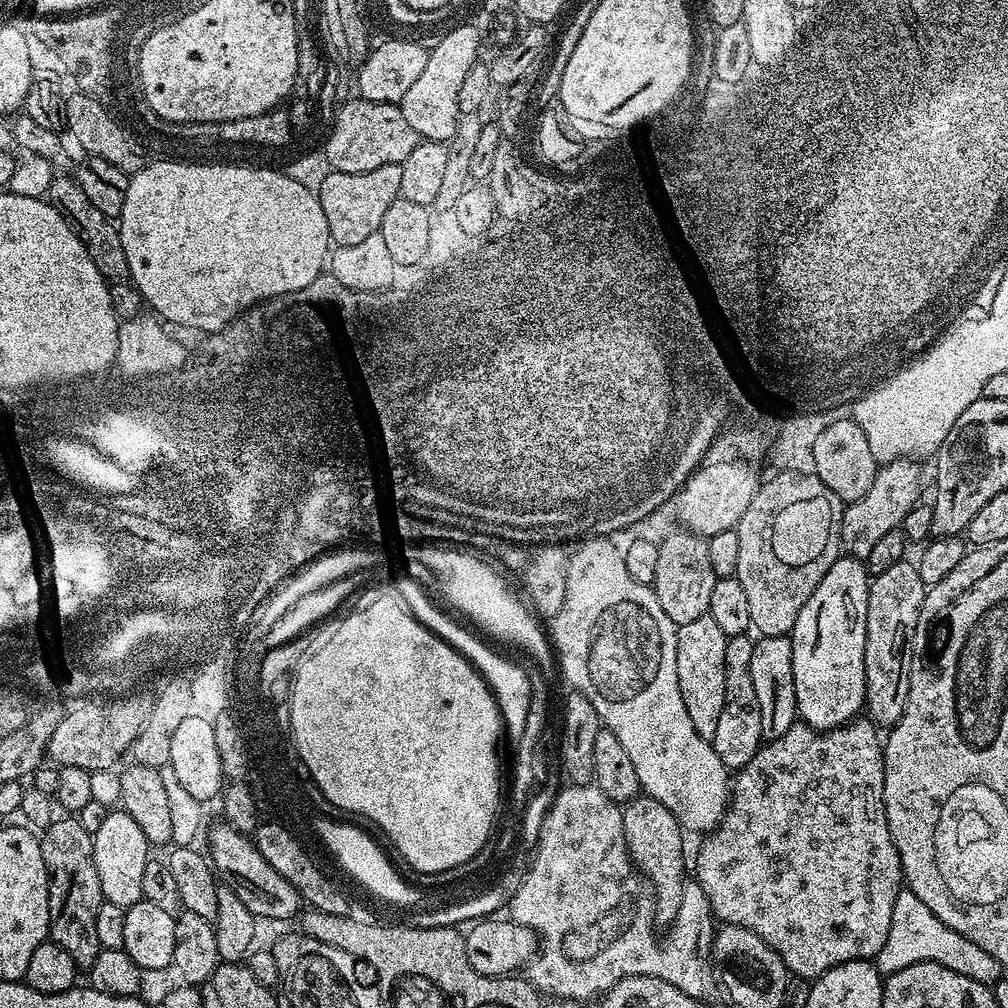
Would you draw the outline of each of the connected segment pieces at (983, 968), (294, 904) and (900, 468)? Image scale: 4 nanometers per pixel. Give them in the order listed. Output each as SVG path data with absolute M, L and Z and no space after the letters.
M902 890L898 898L894 898L894 914L890 918L890 934L886 934L886 946L876 957L874 963L881 973L897 972L906 966L914 966L918 962L938 962L946 966L946 970L954 970L958 974L966 974L966 978L974 978L974 982L982 982L989 986L995 985L1001 979L1002 969L1000 964L982 946L970 942L958 930L950 930L942 918L935 916L918 898L918 894Z
M218 822L208 836L208 848L210 862L217 873L225 872L226 875L233 876L237 885L245 884L256 895L244 896L244 904L253 916L265 916L268 920L288 920L301 911L302 901L298 890L294 890L294 886L290 886L290 882L286 882L286 878L282 878L282 874L278 874L278 870L274 870L274 866L270 866L266 858L262 858L255 843L245 833L235 832L228 823Z
M893 462L877 471L874 486L845 507L840 527L840 546L849 557L867 561L870 550L890 530L900 528L910 510L916 507L920 496L920 468L916 462Z

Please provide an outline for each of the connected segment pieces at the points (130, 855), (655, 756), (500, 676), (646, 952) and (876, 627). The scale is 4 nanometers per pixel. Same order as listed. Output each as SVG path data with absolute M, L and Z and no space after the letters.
M123 810L109 811L102 826L92 833L92 845L94 866L98 866L98 882L102 886L105 901L128 909L143 900L142 873L146 871L146 862L150 859L150 845L138 822L134 822L134 818L130 818L130 814Z
M589 537L585 539L574 554L569 555L565 604L561 608L561 612L550 620L550 640L554 645L555 655L558 657L558 672L568 679L568 688L581 692L590 702L590 706L594 706L594 710L598 714L601 725L607 731L614 734L614 738L618 738L618 742L622 742L622 750L626 750L626 754L630 754L630 762L634 762L634 774L638 774L638 782L640 783L643 795L652 796L657 799L670 810L670 814L674 816L680 826L689 833L700 832L699 834L707 834L719 824L720 819L724 817L724 812L728 809L728 801L730 799L730 770L722 762L722 758L718 758L718 754L712 749L712 741L702 738L698 734L698 730L694 730L694 722L690 722L690 714L686 714L686 702L682 702L682 690L678 686L678 642L676 641L676 630L678 625L670 622L670 618L666 618L666 610L662 610L662 606L658 606L658 598L656 597L656 589L643 584L642 582L634 582L630 572L626 570L626 562L623 551L609 537Z
M418 588L418 591L414 590L411 594L408 594L407 597L408 606L415 617L421 620L424 620L424 623L431 625L431 628L434 628L439 633L443 633L443 636L451 641L453 645L457 645L460 649L463 649L464 652L469 654L473 660L476 660L476 664L479 665L481 670L481 676L487 682L489 688L491 689L493 695L496 698L497 704L500 708L501 721L503 727L505 728L505 735L512 740L511 743L517 744L522 738L522 733L526 728L526 719L529 717L529 706L532 701L532 683L529 673L525 673L525 670L519 664L509 664L506 660L498 658L497 655L493 654L491 651L486 650L485 646L482 646L478 640L470 637L463 630L462 625L456 623L455 619L451 615L449 617L446 613L442 612L435 604L437 604L423 589Z
M569 783L561 787L556 793L556 800L552 804L552 808L545 815L545 821L542 822L539 844L534 849L534 855L531 857L530 863L527 865L527 872L522 878L521 886L517 893L514 894L510 903L511 919L517 920L522 926L527 928L535 928L538 937L538 951L532 957L530 963L526 965L526 979L541 994L547 994L552 998L561 1000L578 1000L587 1002L587 1000L595 1001L597 998L603 997L622 978L630 978L631 976L657 976L659 980L670 982L670 986L674 986L678 990L682 990L682 994L686 994L690 998L702 1001L705 1006L712 1006L722 1000L722 989L720 986L720 977L717 976L715 967L712 963L712 938L714 935L714 917L712 907L706 898L706 894L701 890L699 884L692 882L685 887L684 897L681 906L668 929L668 937L665 940L659 940L656 937L655 928L658 928L658 921L654 911L653 893L650 891L649 885L646 883L644 876L638 871L636 865L632 863L631 855L628 853L627 840L624 837L623 811L621 805L610 799L606 794L602 794L602 790L597 788L595 783L590 784L574 784Z
M903 560L885 573L871 577L866 602L866 712L877 725L891 726L902 718L908 701L908 665L912 663L910 645L918 614L925 611L926 585L913 561Z

